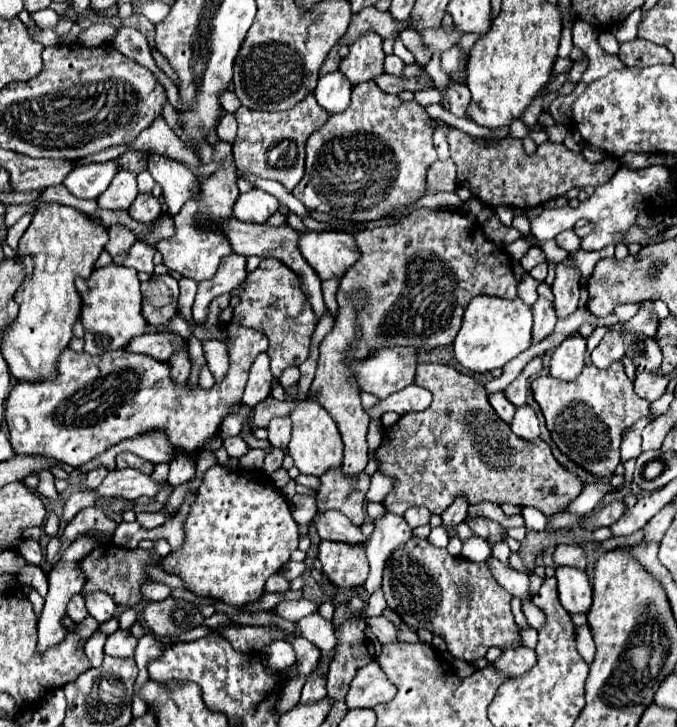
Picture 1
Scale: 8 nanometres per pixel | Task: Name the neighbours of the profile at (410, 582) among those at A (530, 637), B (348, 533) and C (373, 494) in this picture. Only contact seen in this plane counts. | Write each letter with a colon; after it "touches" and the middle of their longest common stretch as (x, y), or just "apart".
A: touches (519, 636)
B: apart
C: apart

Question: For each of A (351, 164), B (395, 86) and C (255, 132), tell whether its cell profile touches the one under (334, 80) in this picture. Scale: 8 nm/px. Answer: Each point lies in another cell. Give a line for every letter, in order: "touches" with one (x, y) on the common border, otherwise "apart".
A: touches (347, 107)
B: apart
C: touches (320, 106)

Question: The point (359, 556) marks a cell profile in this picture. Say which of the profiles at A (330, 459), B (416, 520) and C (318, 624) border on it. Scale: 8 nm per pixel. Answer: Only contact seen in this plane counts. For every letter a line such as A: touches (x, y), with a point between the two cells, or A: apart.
A: apart
B: apart
C: apart

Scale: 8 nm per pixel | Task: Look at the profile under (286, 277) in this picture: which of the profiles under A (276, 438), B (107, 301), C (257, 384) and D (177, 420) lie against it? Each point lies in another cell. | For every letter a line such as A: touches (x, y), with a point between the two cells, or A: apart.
A: apart
B: apart
C: touches (269, 365)
D: touches (255, 330)

